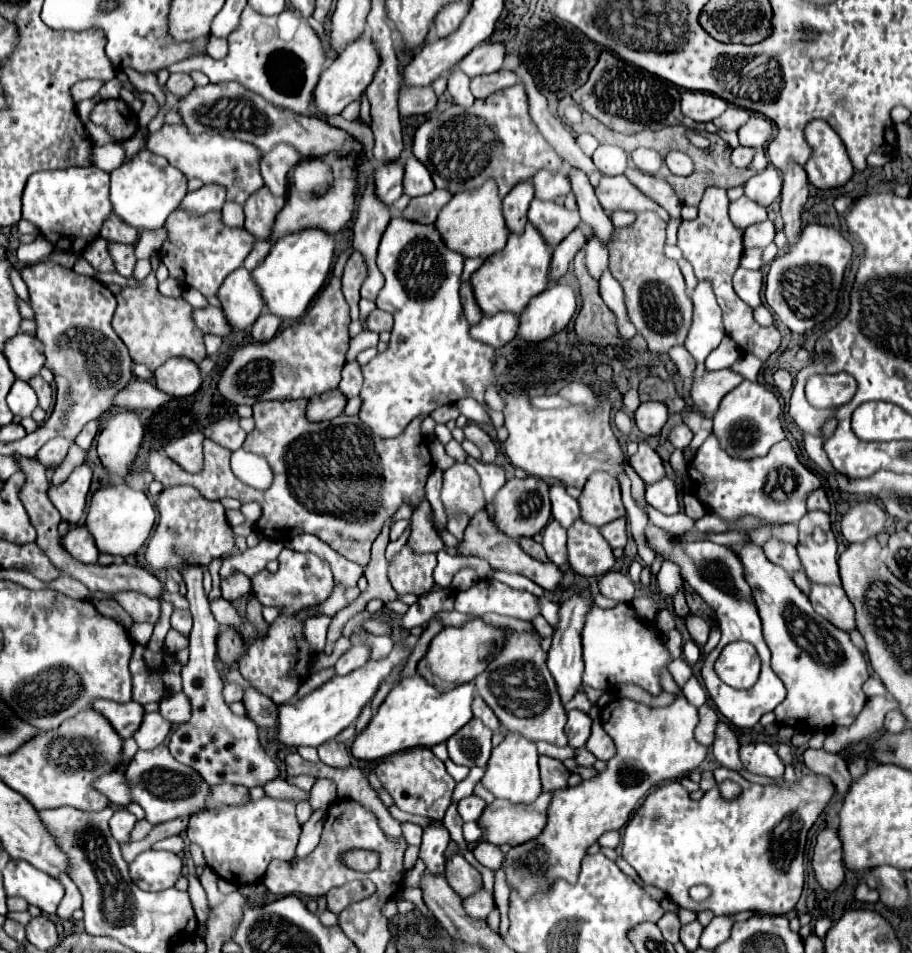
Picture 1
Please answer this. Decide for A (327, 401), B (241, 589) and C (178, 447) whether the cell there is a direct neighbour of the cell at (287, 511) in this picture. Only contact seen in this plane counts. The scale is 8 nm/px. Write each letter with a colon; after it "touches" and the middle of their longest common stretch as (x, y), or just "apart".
A: touches (318, 421)
B: apart
C: touches (180, 466)

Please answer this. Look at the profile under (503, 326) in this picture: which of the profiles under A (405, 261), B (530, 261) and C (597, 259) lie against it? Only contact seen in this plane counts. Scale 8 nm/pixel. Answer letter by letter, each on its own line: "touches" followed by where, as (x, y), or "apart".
A: touches (480, 340)
B: touches (501, 311)
C: apart

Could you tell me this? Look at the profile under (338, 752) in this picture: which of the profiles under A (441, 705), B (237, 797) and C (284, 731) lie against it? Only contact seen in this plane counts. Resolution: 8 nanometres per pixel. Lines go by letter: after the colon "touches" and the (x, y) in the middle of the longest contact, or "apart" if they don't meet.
A: touches (350, 753)
B: apart
C: touches (326, 741)

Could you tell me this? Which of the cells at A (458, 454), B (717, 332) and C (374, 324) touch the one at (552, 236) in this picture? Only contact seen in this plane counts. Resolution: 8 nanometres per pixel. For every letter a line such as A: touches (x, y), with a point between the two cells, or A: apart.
A: apart
B: apart
C: apart

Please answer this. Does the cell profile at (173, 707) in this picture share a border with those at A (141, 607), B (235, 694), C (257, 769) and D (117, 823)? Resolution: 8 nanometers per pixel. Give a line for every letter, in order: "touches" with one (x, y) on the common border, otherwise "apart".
A: apart
B: apart
C: touches (191, 708)
D: apart

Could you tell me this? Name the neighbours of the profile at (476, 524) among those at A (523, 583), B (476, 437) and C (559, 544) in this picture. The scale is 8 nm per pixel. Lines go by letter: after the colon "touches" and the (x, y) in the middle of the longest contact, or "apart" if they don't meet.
A: touches (524, 577)
B: apart
C: touches (555, 564)

